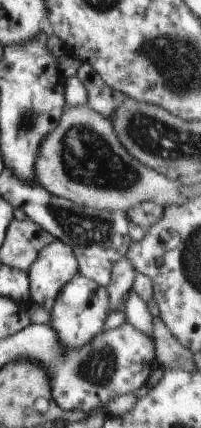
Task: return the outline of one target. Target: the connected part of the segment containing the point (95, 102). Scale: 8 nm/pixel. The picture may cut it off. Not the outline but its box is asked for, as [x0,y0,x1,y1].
[77,63,117,121]

